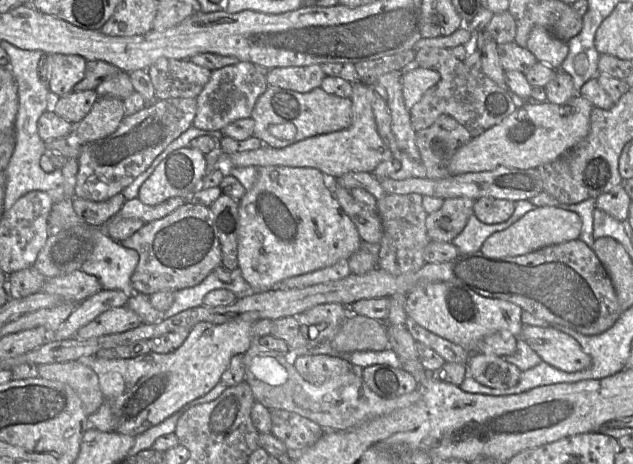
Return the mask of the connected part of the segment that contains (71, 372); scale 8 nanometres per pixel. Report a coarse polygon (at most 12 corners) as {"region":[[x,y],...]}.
{"region":[[78,360],[38,365],[69,385],[87,417],[105,400],[96,373]]}

